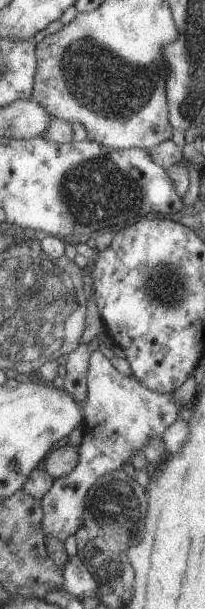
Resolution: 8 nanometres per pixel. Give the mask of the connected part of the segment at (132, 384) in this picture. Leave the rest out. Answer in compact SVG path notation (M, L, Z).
M97 349L90 352L86 374L87 398L82 408L83 430L78 445L78 461L69 474L52 481L51 488L40 498L41 530L45 536L62 541L73 535L81 524L83 500L87 490L103 473L121 469L124 462L149 438L161 437L167 426L175 422L177 407L170 394L156 393L144 387L133 376L124 377Z

